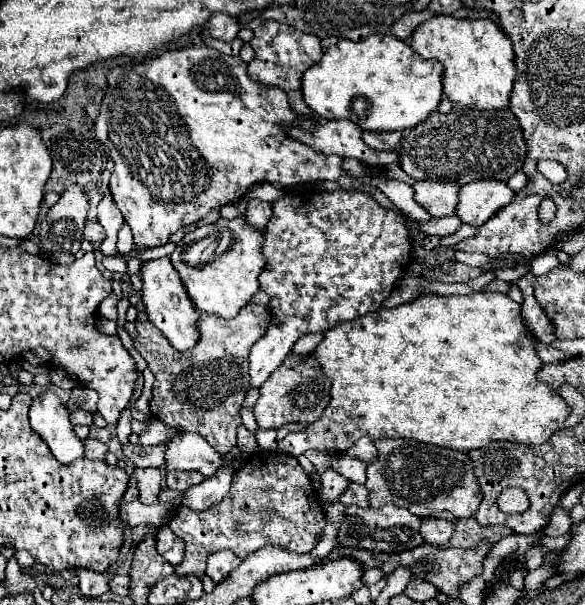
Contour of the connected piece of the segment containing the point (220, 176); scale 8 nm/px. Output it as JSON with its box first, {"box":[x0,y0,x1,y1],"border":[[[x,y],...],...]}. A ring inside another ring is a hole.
{"box":[94,45,358,247],"border":[[[202,45],[202,47],[184,47],[184,49],[164,51],[162,55],[146,59],[144,63],[116,67],[108,73],[108,91],[106,91],[106,97],[100,105],[100,115],[94,121],[94,131],[96,131],[96,137],[110,149],[110,155],[114,159],[114,171],[110,177],[112,199],[114,199],[116,207],[122,211],[124,221],[130,225],[132,235],[134,235],[134,243],[138,247],[156,247],[156,245],[168,243],[168,237],[172,233],[176,233],[184,225],[200,221],[210,211],[220,209],[226,203],[234,203],[234,201],[242,199],[246,195],[246,191],[256,183],[264,183],[264,181],[274,183],[276,181],[276,183],[282,183],[284,187],[292,187],[296,183],[314,183],[314,181],[330,179],[330,181],[338,181],[340,187],[344,187],[344,189],[356,189],[354,183],[358,179],[348,177],[342,171],[342,157],[318,153],[312,147],[306,147],[306,143],[298,143],[296,139],[290,139],[290,135],[286,135],[286,127],[290,127],[290,123],[294,123],[294,111],[290,111],[290,103],[286,99],[286,93],[278,91],[278,87],[262,87],[262,83],[254,83],[254,79],[250,79],[248,71],[246,71],[246,67],[248,65],[240,57],[230,57],[230,55],[224,55],[224,53],[208,47],[208,45]]]}

